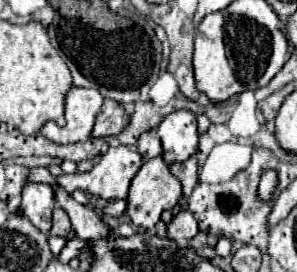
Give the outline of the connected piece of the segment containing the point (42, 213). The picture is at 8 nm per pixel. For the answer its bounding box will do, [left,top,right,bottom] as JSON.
[21,183,55,235]

